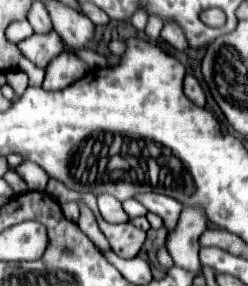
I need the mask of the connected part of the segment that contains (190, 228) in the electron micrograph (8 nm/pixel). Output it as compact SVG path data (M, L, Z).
M188 206L180 214L180 222L176 230L168 236L168 252L176 266L184 266L188 270L198 270L198 242L200 234L208 228L208 216L200 206Z

